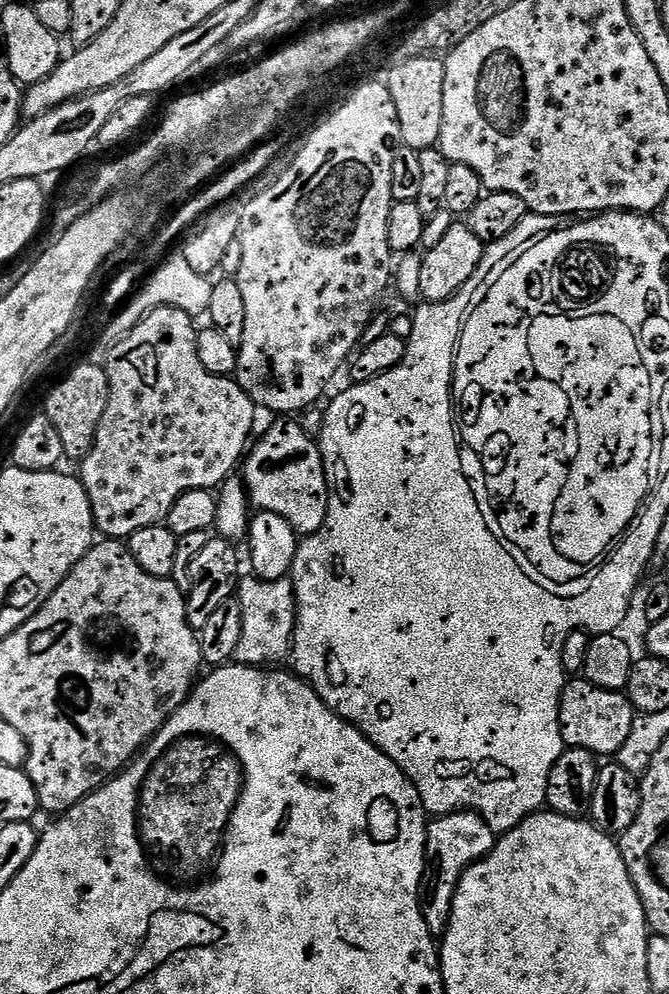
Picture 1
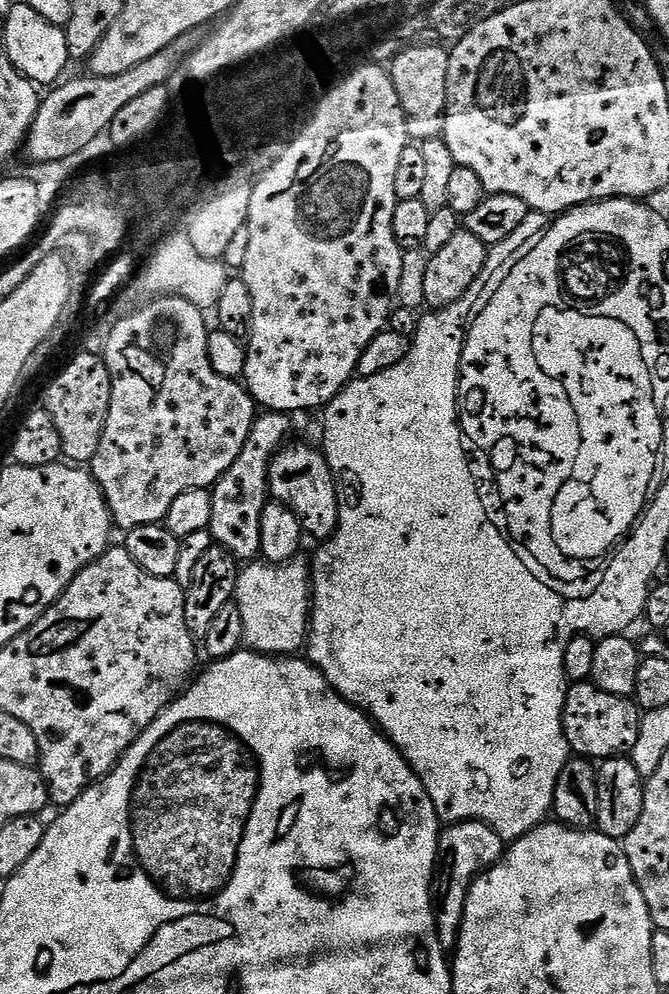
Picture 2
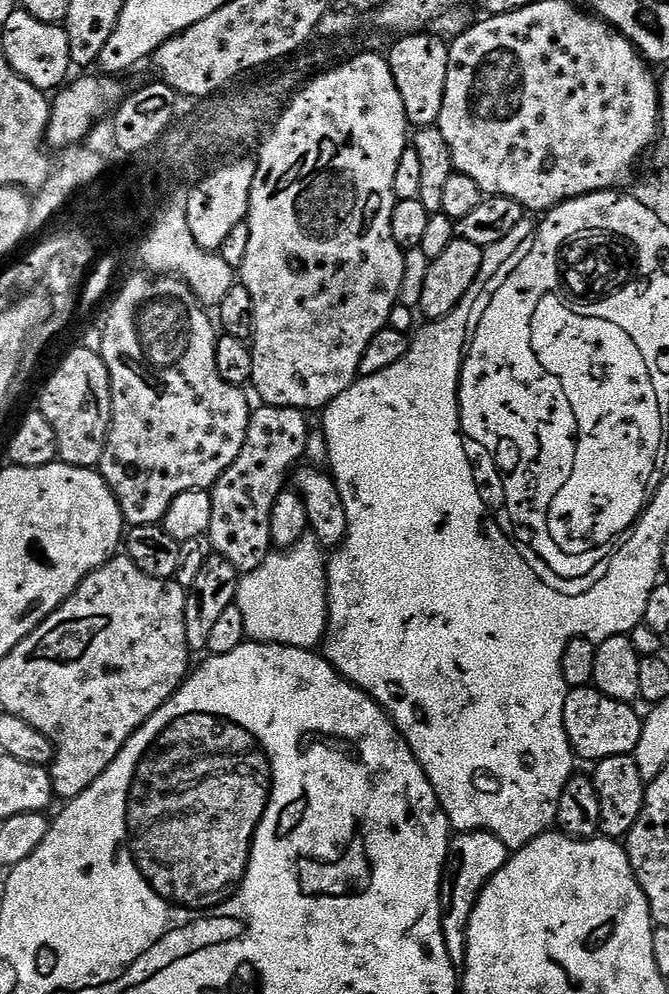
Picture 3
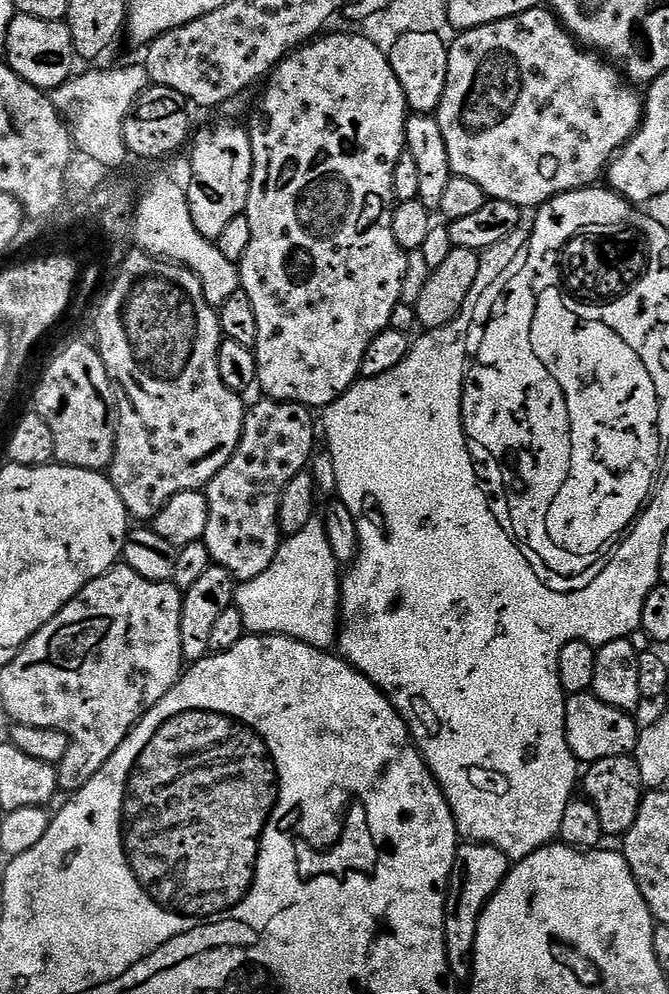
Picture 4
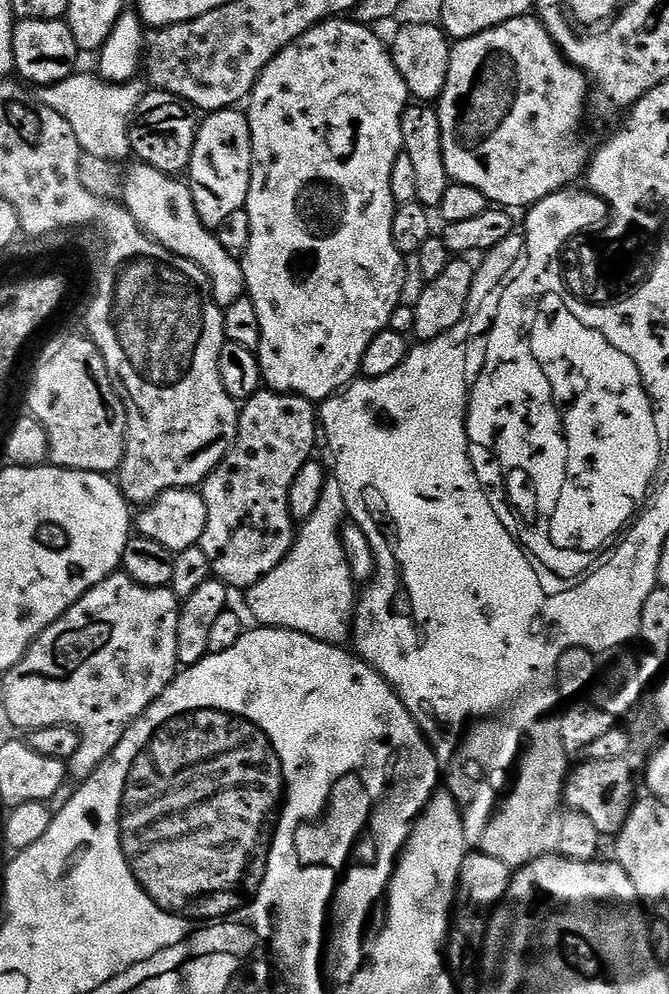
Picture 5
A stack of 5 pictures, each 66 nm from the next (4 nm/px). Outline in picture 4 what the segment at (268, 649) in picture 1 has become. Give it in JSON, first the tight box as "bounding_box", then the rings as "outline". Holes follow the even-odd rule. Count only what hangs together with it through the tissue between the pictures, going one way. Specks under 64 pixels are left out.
{"bounding_box":[234,518,342,649],"outline":[[[314,518],[298,534],[287,537],[281,543],[274,562],[258,574],[258,578],[243,581],[236,589],[234,606],[242,614],[242,622],[249,633],[257,636],[285,636],[298,642],[306,642],[315,648],[331,649],[340,635],[340,582],[342,565],[336,560],[328,541],[323,519]]]}

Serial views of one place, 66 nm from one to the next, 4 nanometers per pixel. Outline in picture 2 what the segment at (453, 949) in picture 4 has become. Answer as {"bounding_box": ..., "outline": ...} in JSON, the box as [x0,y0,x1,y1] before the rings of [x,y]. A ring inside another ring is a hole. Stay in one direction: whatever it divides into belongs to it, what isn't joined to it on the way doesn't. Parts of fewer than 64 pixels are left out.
{"bounding_box":[432,820,506,949],"outline":[[[463,820],[461,824],[447,825],[441,831],[440,854],[432,881],[432,907],[436,909],[436,933],[444,949],[455,949],[470,886],[486,869],[494,867],[505,851],[506,841],[480,820]]]}

